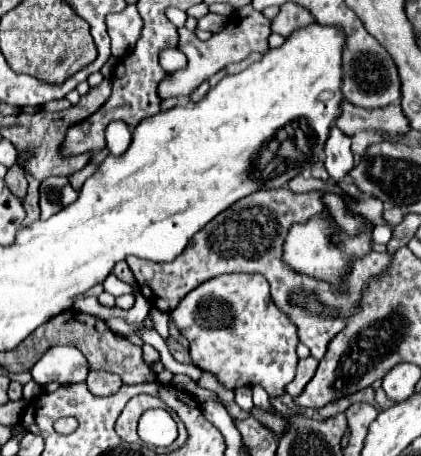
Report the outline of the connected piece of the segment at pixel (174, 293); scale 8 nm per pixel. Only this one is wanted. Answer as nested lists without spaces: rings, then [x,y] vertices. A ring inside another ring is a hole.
[[[286,187],[274,189],[274,191],[266,189],[262,193],[252,193],[252,197],[244,197],[242,201],[234,203],[234,207],[226,209],[226,213],[220,213],[214,221],[210,221],[204,229],[200,229],[194,235],[194,241],[186,247],[186,251],[182,255],[178,255],[172,263],[150,263],[150,261],[142,261],[136,257],[126,259],[126,263],[130,265],[130,269],[138,281],[140,293],[148,299],[148,303],[152,307],[156,307],[158,311],[164,311],[164,313],[170,313],[172,309],[176,309],[176,305],[186,297],[186,293],[190,293],[192,289],[196,289],[198,285],[202,285],[204,281],[208,281],[212,277],[218,277],[224,273],[260,273],[260,275],[264,275],[270,283],[270,291],[272,291],[272,299],[274,299],[276,307],[284,315],[288,315],[288,319],[298,329],[300,343],[304,343],[310,349],[312,357],[316,357],[320,361],[326,353],[330,339],[344,329],[344,319],[342,317],[336,317],[336,319],[314,317],[302,309],[294,309],[294,305],[290,305],[290,299],[288,299],[290,289],[296,289],[298,285],[302,285],[302,289],[310,289],[310,291],[318,293],[322,303],[332,305],[332,307],[340,309],[344,315],[348,315],[348,313],[352,313],[354,305],[360,301],[360,293],[362,293],[366,281],[372,275],[380,275],[392,261],[392,257],[388,257],[388,253],[368,253],[360,259],[354,259],[350,263],[348,275],[342,279],[346,283],[342,283],[342,289],[336,295],[328,293],[326,281],[296,273],[288,263],[284,263],[282,247],[284,247],[290,227],[296,223],[306,223],[316,215],[322,215],[326,211],[322,197],[324,197],[324,191],[292,193]],[[144,267],[152,269],[152,277],[142,275]]]

